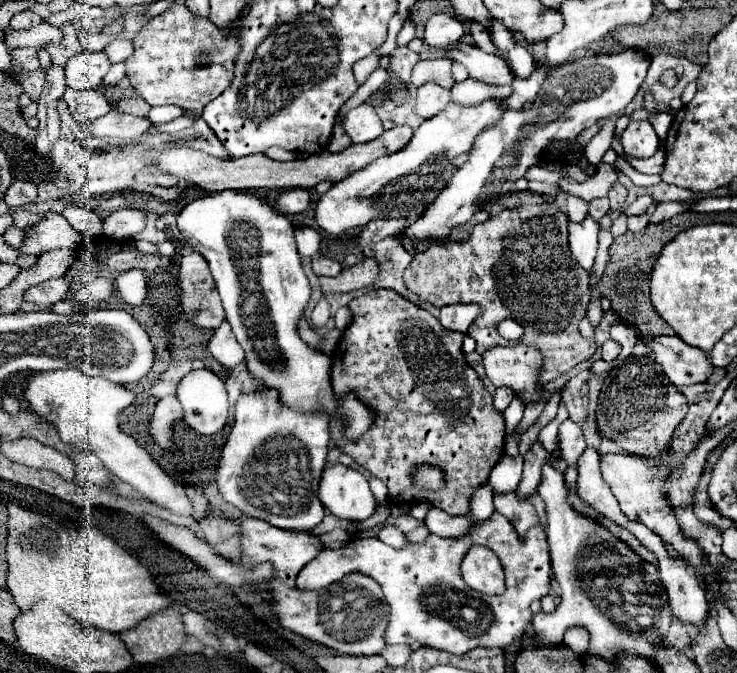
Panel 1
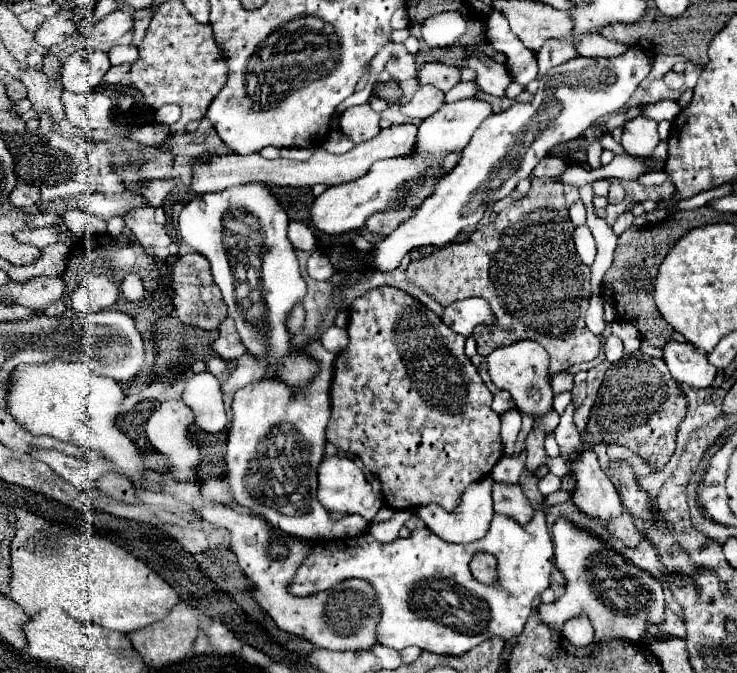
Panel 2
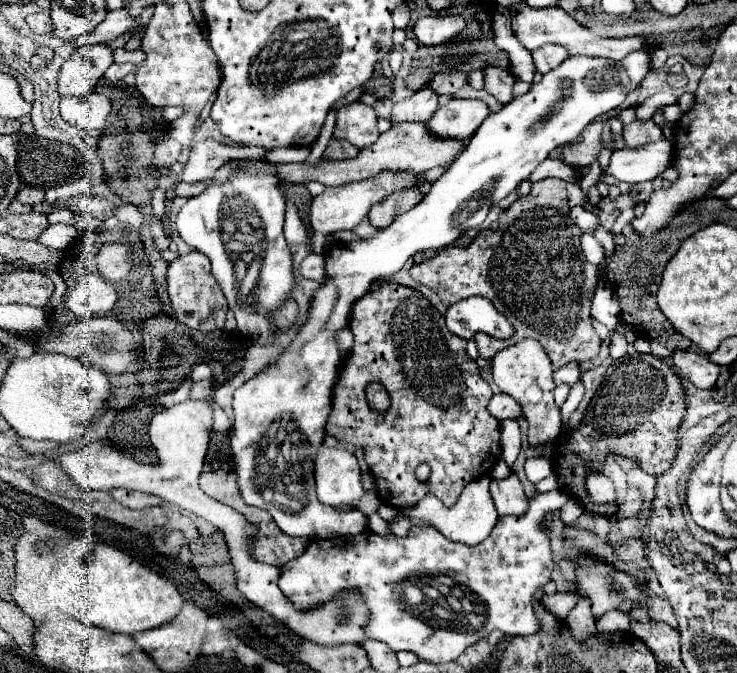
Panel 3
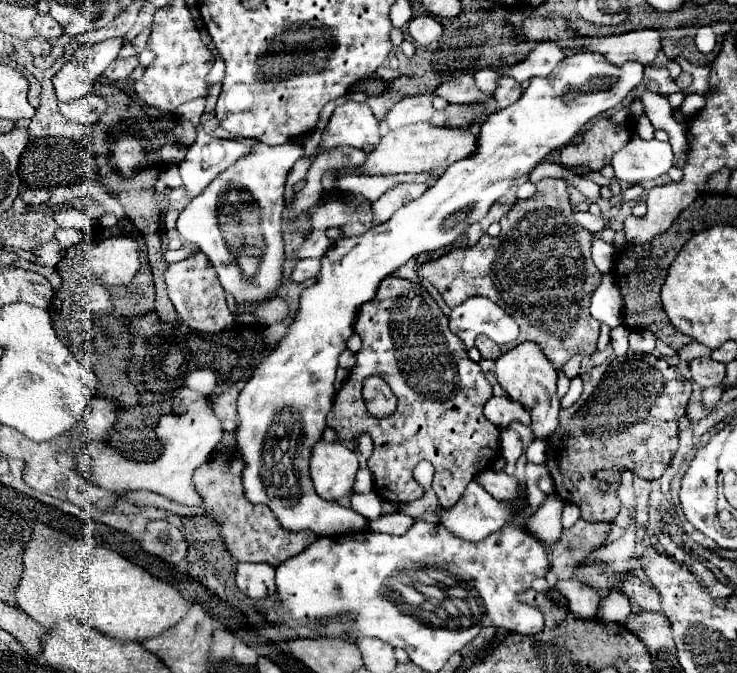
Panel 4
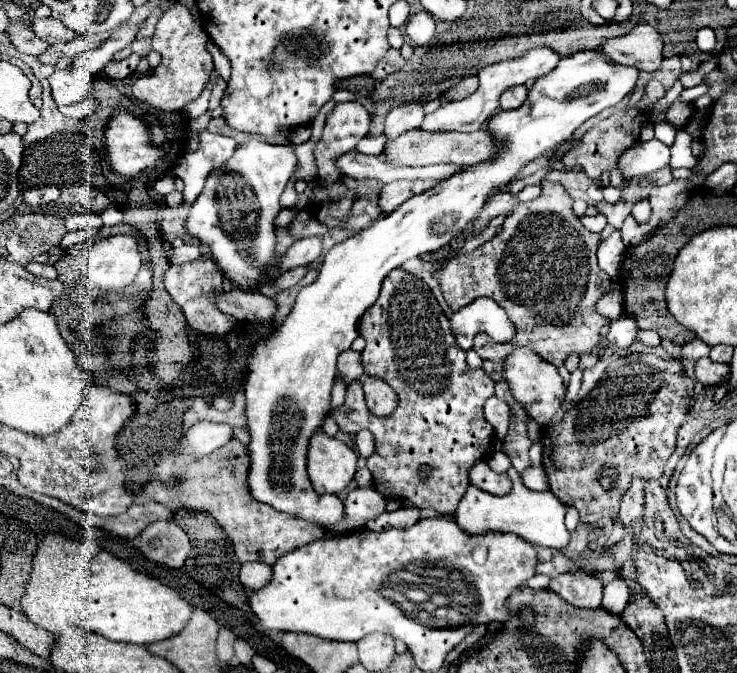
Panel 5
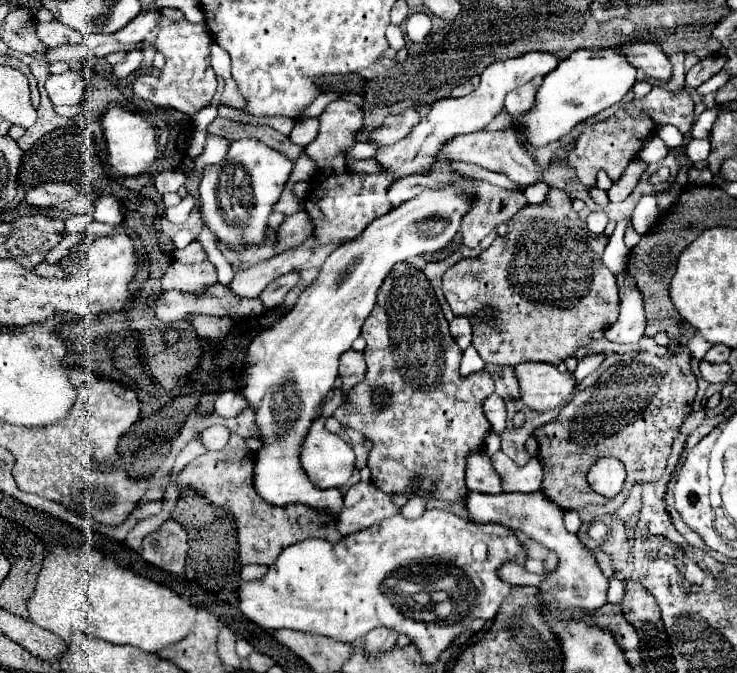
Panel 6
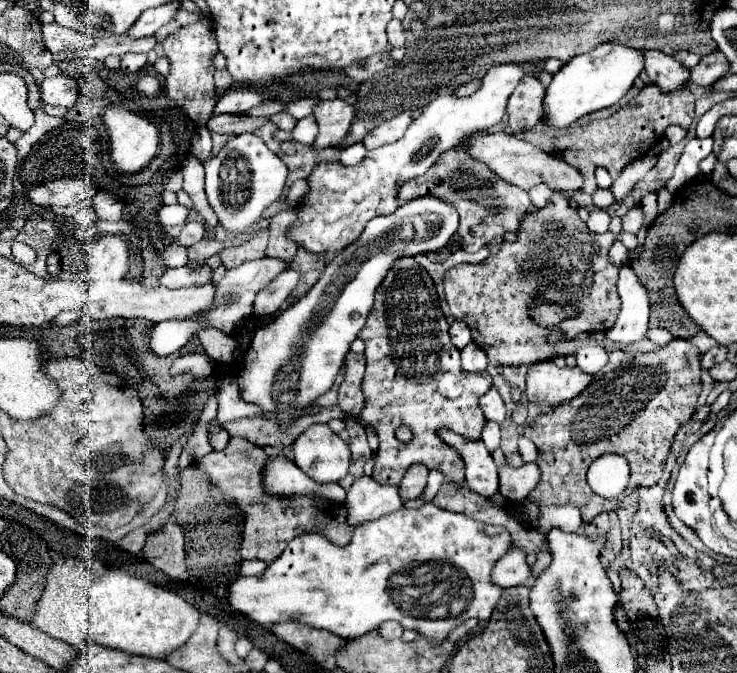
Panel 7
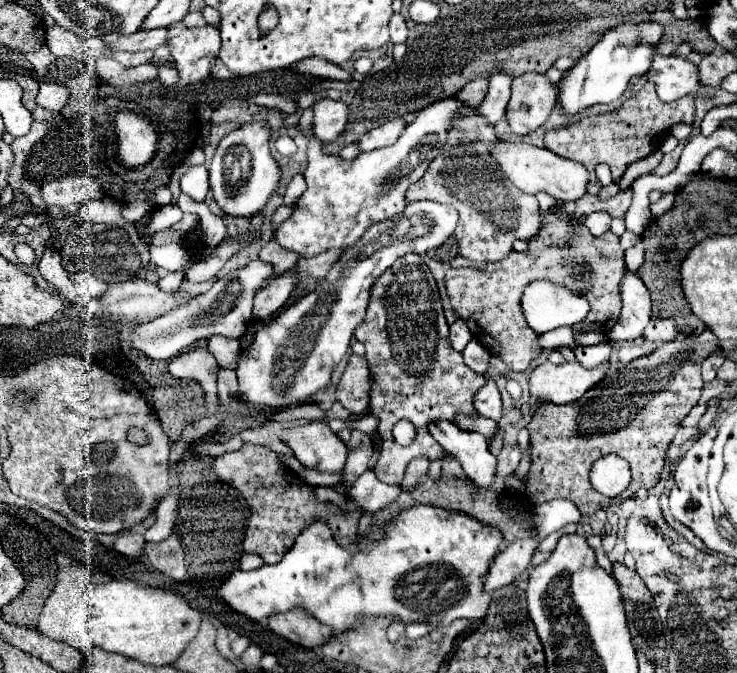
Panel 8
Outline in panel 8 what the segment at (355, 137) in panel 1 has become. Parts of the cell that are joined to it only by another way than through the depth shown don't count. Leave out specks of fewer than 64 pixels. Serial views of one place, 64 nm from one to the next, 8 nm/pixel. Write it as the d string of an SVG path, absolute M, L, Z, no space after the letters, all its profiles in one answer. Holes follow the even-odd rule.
M324 98L314 104L312 132L316 138L322 142L334 140L344 130L344 124L348 124L348 106L342 100Z

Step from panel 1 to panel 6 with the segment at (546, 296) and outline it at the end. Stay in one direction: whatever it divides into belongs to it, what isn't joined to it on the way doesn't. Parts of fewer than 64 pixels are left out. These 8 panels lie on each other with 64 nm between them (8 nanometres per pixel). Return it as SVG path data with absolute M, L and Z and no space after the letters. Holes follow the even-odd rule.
M550 188L548 196L546 196L546 200L544 200L542 204L536 204L536 206L530 204L530 206L522 208L522 210L508 222L508 228L510 228L508 236L504 236L504 238L498 236L498 238L492 242L492 246L490 246L488 250L484 250L478 258L474 258L474 260L460 260L458 264L454 264L452 268L446 270L446 274L444 274L444 296L446 296L446 300L448 300L448 304L450 304L452 312L454 312L454 316L466 316L468 320L472 320L472 324L474 324L472 344L476 346L476 350L480 352L480 356L482 356L484 362L488 362L488 364L510 364L510 366L516 366L516 364L522 364L522 362L550 362L550 364L560 364L560 362L552 362L552 354L554 354L554 356L556 356L556 354L560 354L560 356L570 356L572 298L574 298L576 328L582 330L582 334L590 334L590 332L594 332L594 330L604 330L604 328L608 328L610 324L616 322L618 306L620 306L620 298L618 298L616 290L612 290L612 288L616 288L616 276L614 276L614 272L610 272L610 270L602 264L602 260L600 260L600 258L602 258L602 252L604 252L606 244L608 244L608 236L606 236L606 234L592 234L592 232L588 232L588 228L584 226L584 222L578 218L578 214L576 214L574 208L572 208L570 196L568 196L566 192L562 192L562 190L558 190L558 188ZM586 288L596 288L596 290L594 290L594 296L588 298L588 296L586 296ZM484 308L490 308L490 310L492 310L492 314L494 314L494 326L484 324L482 320L478 320L478 312L484 310Z

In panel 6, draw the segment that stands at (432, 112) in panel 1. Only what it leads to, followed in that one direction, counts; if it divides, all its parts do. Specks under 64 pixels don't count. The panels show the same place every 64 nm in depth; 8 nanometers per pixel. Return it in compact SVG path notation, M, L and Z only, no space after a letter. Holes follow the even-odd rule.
M416 108L404 110L402 114L396 114L396 116L388 116L384 124L368 136L368 142L378 144L378 146L394 144L400 138L404 138L418 122L420 122L420 114Z

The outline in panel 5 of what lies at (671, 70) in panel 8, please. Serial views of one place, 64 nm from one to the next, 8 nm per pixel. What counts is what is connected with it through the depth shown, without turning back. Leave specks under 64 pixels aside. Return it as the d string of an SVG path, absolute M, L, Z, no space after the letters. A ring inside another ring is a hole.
M638 24L626 36L612 38L602 46L618 64L634 66L644 72L656 72L662 68L662 36L650 24Z

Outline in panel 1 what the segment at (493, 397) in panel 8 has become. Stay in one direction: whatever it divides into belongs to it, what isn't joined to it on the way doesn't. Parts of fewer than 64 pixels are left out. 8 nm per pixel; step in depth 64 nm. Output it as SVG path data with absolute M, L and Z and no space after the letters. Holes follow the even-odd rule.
M498 388L494 394L494 408L504 412L508 408L508 404L512 402L512 398L514 398L514 392L510 388Z

